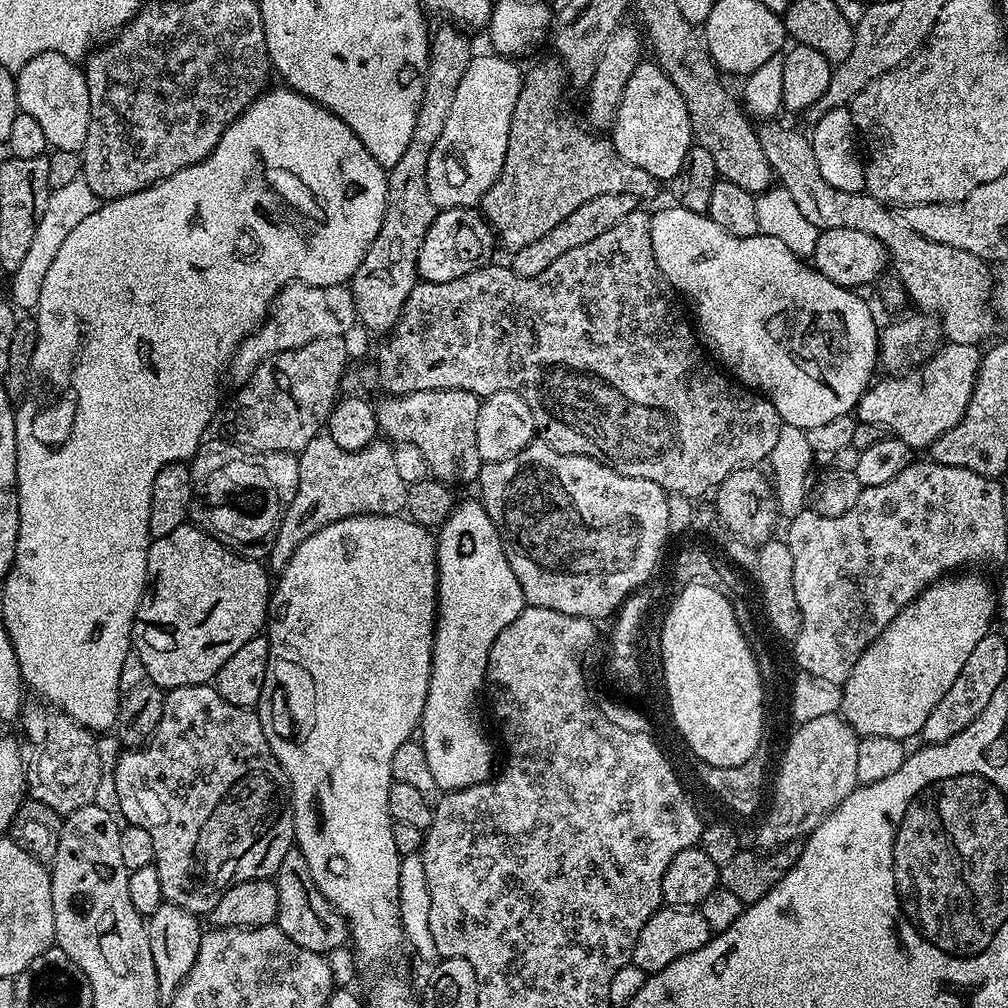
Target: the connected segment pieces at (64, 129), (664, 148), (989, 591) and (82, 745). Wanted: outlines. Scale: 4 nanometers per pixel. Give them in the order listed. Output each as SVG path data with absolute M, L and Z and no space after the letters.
M43 52L26 62L16 78L19 111L30 114L42 126L49 145L55 150L83 153L90 126L90 90L83 71L57 52Z
M641 62L634 74L630 74L630 82L622 90L610 139L626 162L634 162L634 166L646 170L656 180L670 182L682 170L686 154L694 147L690 114L686 114L682 94L678 94L674 82L670 82L659 64Z
M968 570L963 574L949 574L939 580L933 582L927 590L919 592L918 595L909 602L898 614L898 618L894 618L894 622L890 622L890 626L886 626L886 630L882 630L882 634L878 634L878 638L868 647L868 650L862 654L862 658L858 658L858 662L854 666L854 670L848 676L842 685L844 697L840 703L840 712L848 725L855 730L861 737L866 736L885 736L886 738L894 738L895 740L907 741L908 736L923 733L926 718L930 718L930 710L934 706L938 706L938 702L942 700L942 694L946 694L946 690L950 690L950 686L954 686L954 678L958 678L958 674L962 674L962 666L966 666L966 658L970 658L974 646L978 646L978 642L982 642L982 638L989 635L991 626L994 624L994 617L998 612L998 596L992 588L980 576L975 576L975 571Z
M25 703L22 709L24 728L32 743L26 748L26 792L31 799L50 806L55 812L67 814L93 803L100 792L97 737L65 712L36 704Z

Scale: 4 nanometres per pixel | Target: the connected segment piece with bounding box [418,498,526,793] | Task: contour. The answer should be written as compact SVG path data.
M479 499L464 500L455 505L448 517L445 518L443 524L438 528L438 535L435 537L436 542L436 634L432 637L432 677L430 678L430 686L426 694L426 702L424 703L424 713L420 719L420 727L418 729L418 739L424 745L426 750L426 762L432 771L434 782L437 789L441 793L457 792L459 788L469 788L475 784L483 784L485 780L493 775L492 768L492 744L488 741L488 736L484 733L484 728L480 725L480 696L482 700L482 689L485 687L486 666L488 665L488 655L490 654L490 646L494 646L494 636L497 636L510 626L510 622L514 622L514 618L518 618L518 614L522 614L522 610L526 607L524 595L522 594L522 586L518 586L518 578L514 578L514 570L510 570L510 562L504 553L504 542L500 538L500 529L496 527L495 522L490 518L490 514L480 503Z

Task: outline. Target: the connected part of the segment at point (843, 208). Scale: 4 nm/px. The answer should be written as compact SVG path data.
M776 122L761 123L764 125L759 125L758 128L758 135L760 137L760 141L762 142L762 150L770 162L770 166L772 167L772 175L778 181L780 188L790 190L790 198L794 198L794 202L798 205L798 210L800 213L802 213L804 217L808 219L812 225L814 225L814 227L820 229L821 232L825 232L826 230L862 230L862 234L870 234L871 237L874 237L878 241L882 242L884 248L888 251L892 268L893 270L895 268L898 274L896 275L897 281L900 282L903 289L905 289L907 297L912 302L915 301L918 304L919 308L917 309L923 315L931 315L939 321L941 335L949 343L978 346L982 344L982 341L993 334L996 324L998 325L998 316L995 311L995 307L991 305L994 296L994 272L991 272L991 265L987 261L978 258L977 255L967 253L966 250L955 249L954 246L947 246L946 243L932 242L931 240L925 238L924 235L918 234L917 231L910 229L909 224L904 221L903 217L897 211L894 211L889 205L884 204L883 201L874 199L874 197L869 195L867 192L847 192L846 190L838 190L838 186L830 186L830 182L826 182L826 178L822 178L822 173L818 171L818 162L814 159L814 150L812 149L811 139L809 139L807 135L799 136L798 133L791 132L790 129L783 128L783 126L780 124L772 123Z

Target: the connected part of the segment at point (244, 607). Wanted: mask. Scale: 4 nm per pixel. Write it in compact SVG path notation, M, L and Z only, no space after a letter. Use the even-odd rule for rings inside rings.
M185 522L178 526L178 530L170 530L170 534L157 536L148 546L148 585L144 587L144 597L140 599L140 605L136 611L136 621L132 623L132 648L142 658L145 677L151 683L165 690L181 688L187 684L206 684L215 681L218 670L222 670L222 662L233 656L241 646L246 646L250 638L261 635L262 629L268 620L268 602L270 599L270 580L264 573L261 561L256 558L241 556L239 552L233 552L227 544L224 544L208 532L203 532L191 522Z

